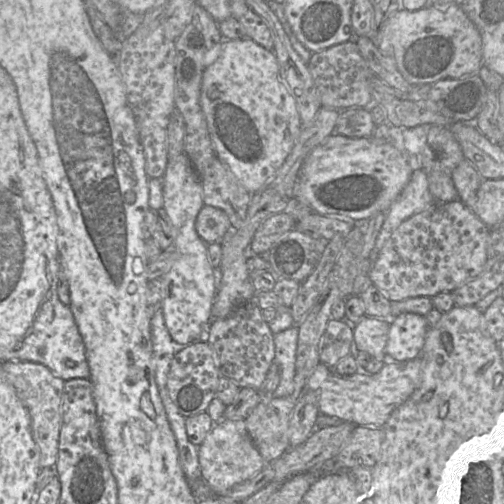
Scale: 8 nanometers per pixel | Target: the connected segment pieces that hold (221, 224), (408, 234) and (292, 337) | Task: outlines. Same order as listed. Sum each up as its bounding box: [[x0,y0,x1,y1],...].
[[195,205,231,244],[369,201,491,303],[272,326,298,398]]

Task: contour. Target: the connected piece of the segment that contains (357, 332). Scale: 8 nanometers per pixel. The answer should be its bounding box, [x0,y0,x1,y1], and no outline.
[352,316,390,361]

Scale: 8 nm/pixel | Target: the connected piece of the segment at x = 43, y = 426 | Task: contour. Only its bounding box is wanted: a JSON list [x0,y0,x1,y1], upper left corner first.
[3,361,65,468]

